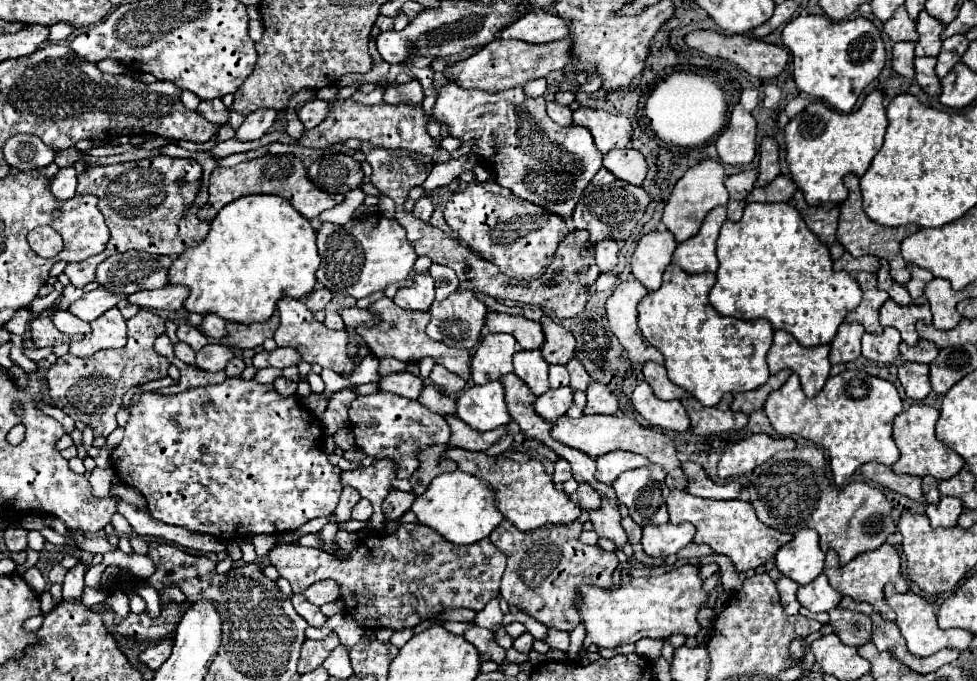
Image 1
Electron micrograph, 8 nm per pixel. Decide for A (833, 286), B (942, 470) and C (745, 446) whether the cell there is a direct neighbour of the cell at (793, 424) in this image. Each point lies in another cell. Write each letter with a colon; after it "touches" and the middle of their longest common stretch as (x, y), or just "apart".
A: apart
B: touches (894, 440)
C: touches (788, 435)

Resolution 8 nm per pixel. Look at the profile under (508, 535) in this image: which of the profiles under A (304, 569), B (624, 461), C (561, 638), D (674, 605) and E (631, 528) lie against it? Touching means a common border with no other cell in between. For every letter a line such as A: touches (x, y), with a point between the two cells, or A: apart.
A: touches (505, 563)
B: apart
C: touches (558, 628)
D: touches (578, 595)
E: apart

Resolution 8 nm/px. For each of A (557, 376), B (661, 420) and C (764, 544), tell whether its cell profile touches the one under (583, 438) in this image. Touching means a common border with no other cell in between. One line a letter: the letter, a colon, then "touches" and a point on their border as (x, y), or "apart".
A: apart
B: touches (657, 428)
C: touches (674, 483)

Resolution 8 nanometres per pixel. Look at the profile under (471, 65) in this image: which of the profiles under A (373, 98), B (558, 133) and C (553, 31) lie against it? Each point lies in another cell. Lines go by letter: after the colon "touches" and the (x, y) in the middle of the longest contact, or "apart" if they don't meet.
A: apart
B: touches (483, 89)
C: touches (531, 42)

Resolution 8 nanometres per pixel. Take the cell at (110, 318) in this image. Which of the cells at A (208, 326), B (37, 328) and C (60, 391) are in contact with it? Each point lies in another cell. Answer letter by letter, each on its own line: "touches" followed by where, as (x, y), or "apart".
A: apart
B: touches (77, 341)
C: touches (104, 348)

